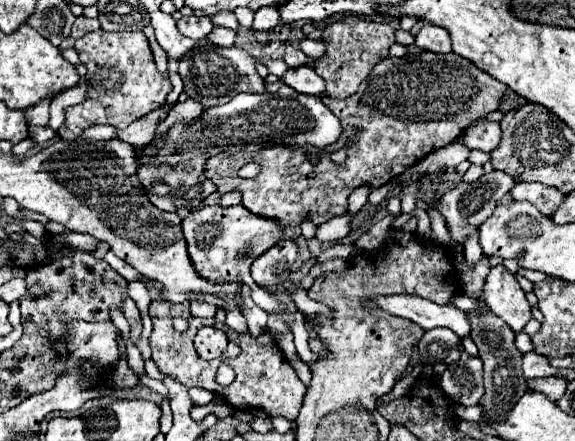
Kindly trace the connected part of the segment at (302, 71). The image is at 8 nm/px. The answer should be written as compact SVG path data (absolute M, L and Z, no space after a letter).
M308 65L288 69L282 81L292 89L296 89L298 93L308 93L308 95L324 95L324 89L326 89L324 79Z

